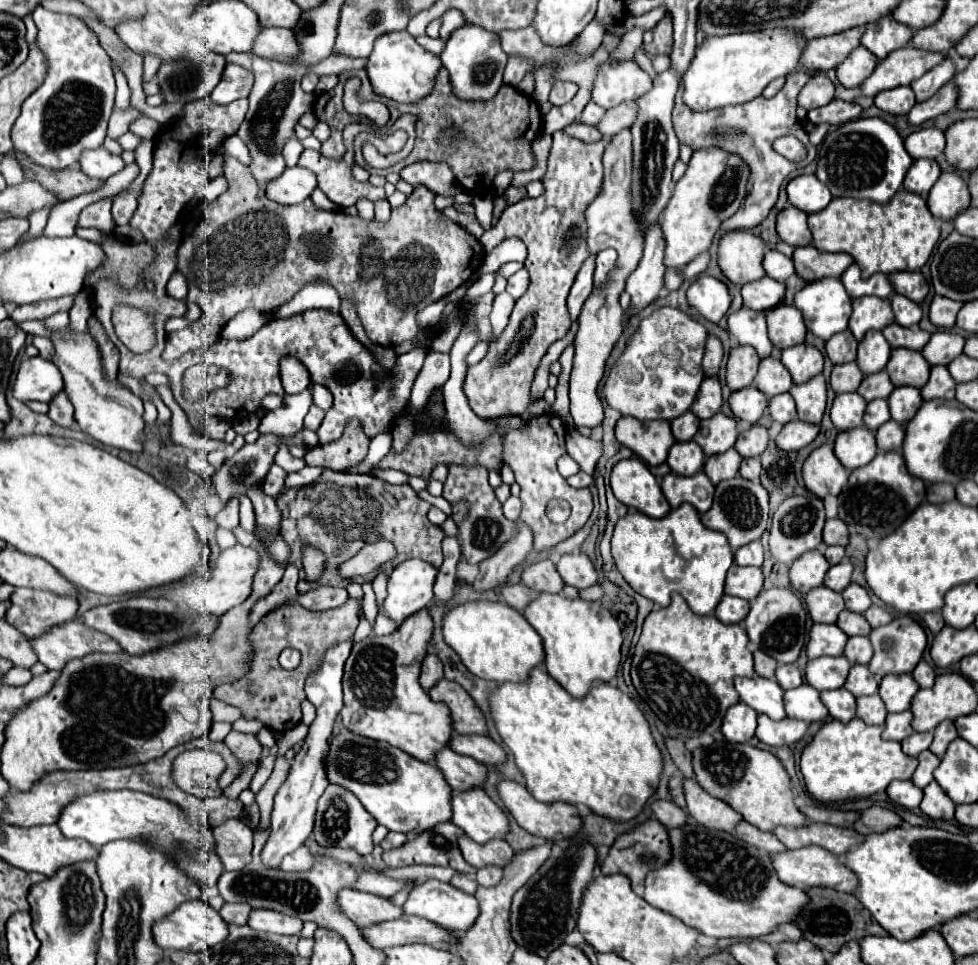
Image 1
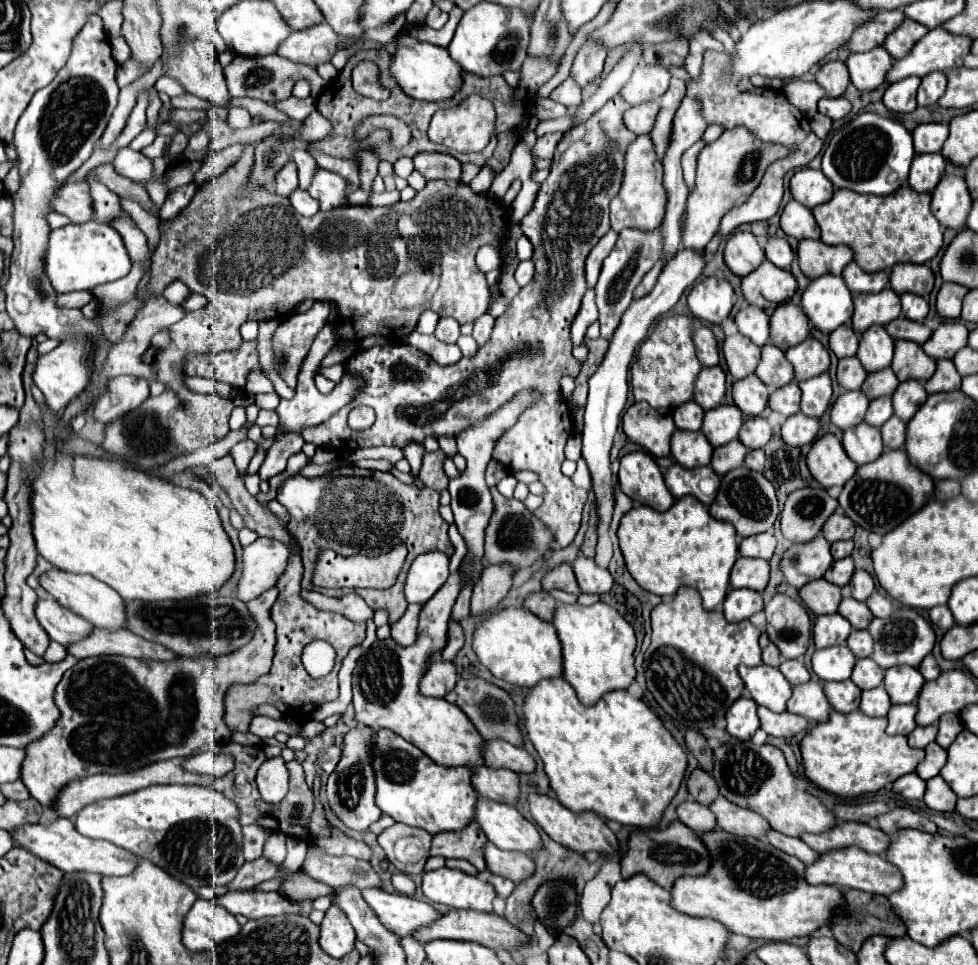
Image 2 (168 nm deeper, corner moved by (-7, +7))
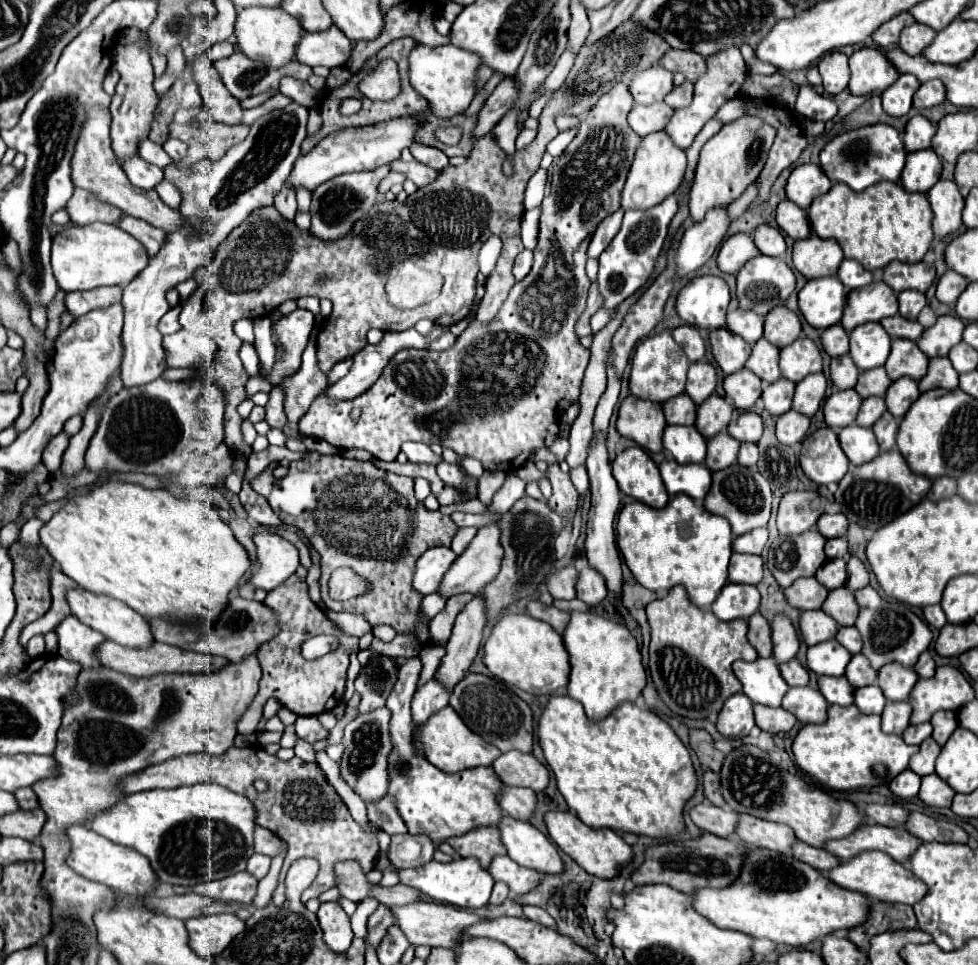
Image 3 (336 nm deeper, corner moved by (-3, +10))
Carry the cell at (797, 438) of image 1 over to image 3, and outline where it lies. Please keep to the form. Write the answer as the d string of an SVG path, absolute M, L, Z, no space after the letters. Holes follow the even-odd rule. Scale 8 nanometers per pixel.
M788 410L776 422L776 438L782 444L794 446L804 440L808 428L810 428L810 420L804 414L798 414L796 410Z

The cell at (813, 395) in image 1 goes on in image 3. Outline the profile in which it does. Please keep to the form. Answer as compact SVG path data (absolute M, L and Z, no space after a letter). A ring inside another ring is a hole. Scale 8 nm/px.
M810 374L808 378L804 378L804 382L796 384L796 394L794 394L794 402L792 408L808 418L812 418L816 414L816 410L820 408L820 402L826 394L826 378L824 374Z

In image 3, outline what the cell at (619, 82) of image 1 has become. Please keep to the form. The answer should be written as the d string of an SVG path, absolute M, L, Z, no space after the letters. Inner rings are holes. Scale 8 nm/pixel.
M658 64L646 70L638 70L628 84L628 90L634 96L636 104L652 104L656 100L664 100L672 88L672 72L664 70Z

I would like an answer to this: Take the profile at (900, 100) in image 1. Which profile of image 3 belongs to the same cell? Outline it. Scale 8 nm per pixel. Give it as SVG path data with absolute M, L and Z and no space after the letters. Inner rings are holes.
M902 74L896 84L888 86L888 90L882 92L882 106L886 114L890 116L904 116L908 114L912 106L912 96L918 90L920 82L912 74Z

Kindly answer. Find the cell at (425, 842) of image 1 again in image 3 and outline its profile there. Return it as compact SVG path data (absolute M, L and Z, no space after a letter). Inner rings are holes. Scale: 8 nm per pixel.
M478 826L474 830L470 830L464 836L456 836L456 838L448 838L446 840L458 856L474 856L478 858L482 868L490 866L490 860L498 854L506 854L502 842L500 842L500 832L496 828L490 826Z

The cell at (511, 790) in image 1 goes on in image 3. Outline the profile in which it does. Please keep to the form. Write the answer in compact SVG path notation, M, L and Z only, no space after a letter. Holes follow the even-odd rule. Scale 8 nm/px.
M560 810L546 812L544 822L546 822L548 834L554 840L554 844L562 852L572 856L578 862L578 866L582 866L588 874L594 874L600 878L614 878L618 874L618 868L632 860L632 848L622 840L622 836L618 836L610 828L594 830L586 826L582 820L578 820L572 812L560 812Z

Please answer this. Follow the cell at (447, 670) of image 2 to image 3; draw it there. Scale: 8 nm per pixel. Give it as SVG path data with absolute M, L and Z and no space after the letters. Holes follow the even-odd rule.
M432 678L424 686L420 686L412 700L412 724L414 726L418 722L422 724L436 710L448 706L448 696L450 696L450 690L446 686L442 686L442 682L438 682L436 678Z

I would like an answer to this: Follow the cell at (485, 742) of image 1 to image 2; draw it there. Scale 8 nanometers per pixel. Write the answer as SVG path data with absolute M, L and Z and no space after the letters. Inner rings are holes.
M500 739L486 743L484 759L492 769L510 769L514 773L534 773L536 769L536 761L526 749L514 747Z

